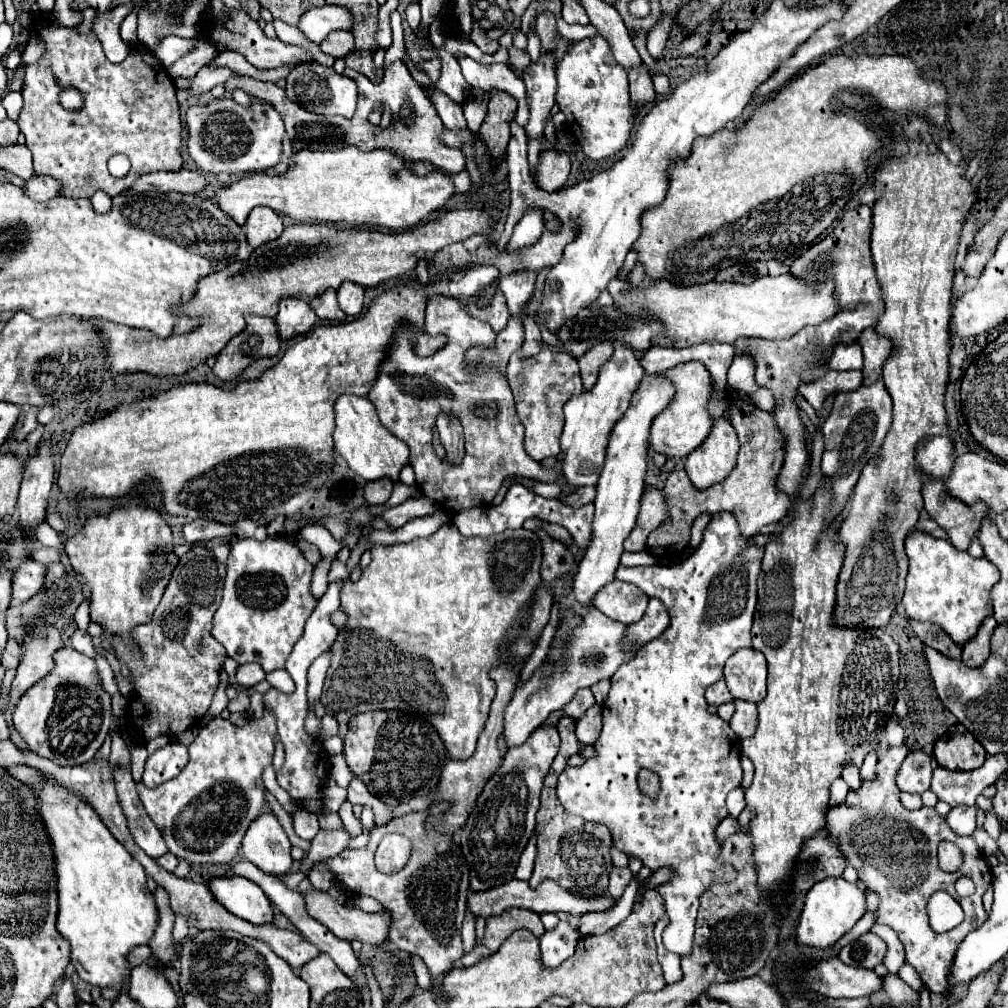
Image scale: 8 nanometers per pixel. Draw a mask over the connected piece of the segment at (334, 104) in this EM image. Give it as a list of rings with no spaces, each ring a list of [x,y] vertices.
[[[306,63],[306,65],[294,67],[288,73],[286,95],[290,101],[298,103],[306,111],[312,111],[318,115],[342,115],[342,117],[350,119],[356,109],[358,91],[356,91],[356,83],[350,77],[338,75],[332,67],[324,67],[320,63]]]

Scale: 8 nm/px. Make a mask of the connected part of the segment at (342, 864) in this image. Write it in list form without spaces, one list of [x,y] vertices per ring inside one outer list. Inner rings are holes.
[[[410,811],[398,819],[394,819],[392,823],[388,823],[386,827],[376,827],[370,835],[370,841],[366,847],[362,849],[344,849],[342,853],[338,853],[336,857],[330,857],[326,859],[326,865],[332,869],[338,885],[344,889],[344,891],[350,891],[352,895],[368,895],[368,897],[374,897],[378,899],[392,915],[392,927],[390,927],[390,933],[388,933],[388,939],[400,949],[400,951],[408,951],[408,953],[414,953],[418,957],[424,959],[430,975],[432,975],[432,987],[434,989],[434,995],[438,995],[438,999],[442,999],[442,977],[452,971],[454,963],[462,959],[464,955],[464,949],[462,949],[462,939],[460,939],[460,929],[462,929],[462,921],[464,921],[464,913],[466,913],[466,897],[470,893],[470,885],[468,885],[468,867],[458,867],[458,863],[462,861],[462,855],[458,851],[458,847],[444,839],[442,835],[434,835],[434,831],[426,831],[424,829],[424,823],[426,823],[428,815],[426,811]],[[388,833],[400,833],[404,837],[410,839],[412,843],[412,857],[410,861],[406,863],[406,867],[398,873],[392,873],[392,875],[386,875],[386,873],[380,873],[376,871],[376,865],[374,865],[374,855],[378,844],[380,843],[384,835]]]

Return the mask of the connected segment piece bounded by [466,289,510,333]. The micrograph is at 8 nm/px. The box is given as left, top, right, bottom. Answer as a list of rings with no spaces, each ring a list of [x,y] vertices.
[[[498,289],[496,295],[490,299],[490,303],[488,303],[486,309],[480,309],[480,307],[476,305],[476,301],[478,301],[478,295],[470,297],[468,303],[466,303],[470,315],[474,315],[476,319],[482,319],[484,323],[490,323],[490,327],[494,327],[496,333],[498,333],[498,331],[504,331],[510,315],[508,315],[508,309],[506,309],[506,299],[504,299],[504,295],[500,293],[500,289]]]

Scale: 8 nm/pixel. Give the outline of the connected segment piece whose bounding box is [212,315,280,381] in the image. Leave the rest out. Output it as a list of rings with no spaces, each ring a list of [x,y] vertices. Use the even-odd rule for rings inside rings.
[[[248,315],[246,325],[246,331],[230,339],[216,357],[216,365],[212,371],[222,381],[234,381],[236,377],[240,377],[250,365],[248,357],[274,357],[280,351],[280,339],[274,319]]]

